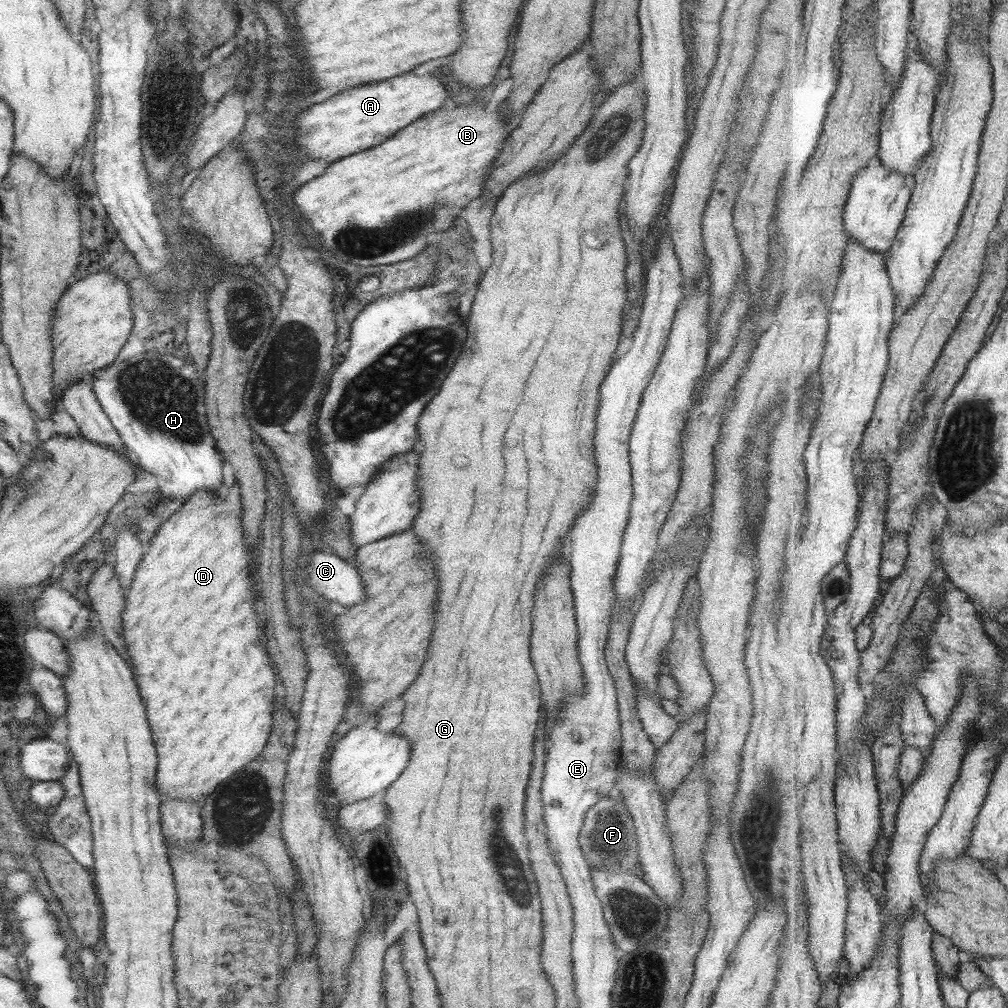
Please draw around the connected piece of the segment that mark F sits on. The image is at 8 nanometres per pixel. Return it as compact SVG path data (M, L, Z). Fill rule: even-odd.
M612 795L611 798L603 798L589 807L583 816L578 843L589 866L612 873L629 873L640 878L641 869L637 862L637 843L633 823L625 806Z

